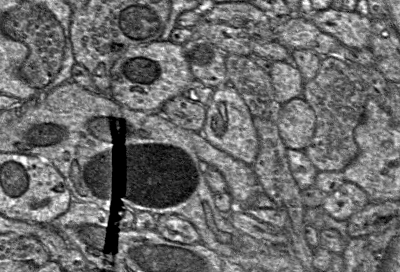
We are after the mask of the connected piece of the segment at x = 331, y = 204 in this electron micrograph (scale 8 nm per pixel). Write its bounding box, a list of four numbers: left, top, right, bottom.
[321,181,369,221]

